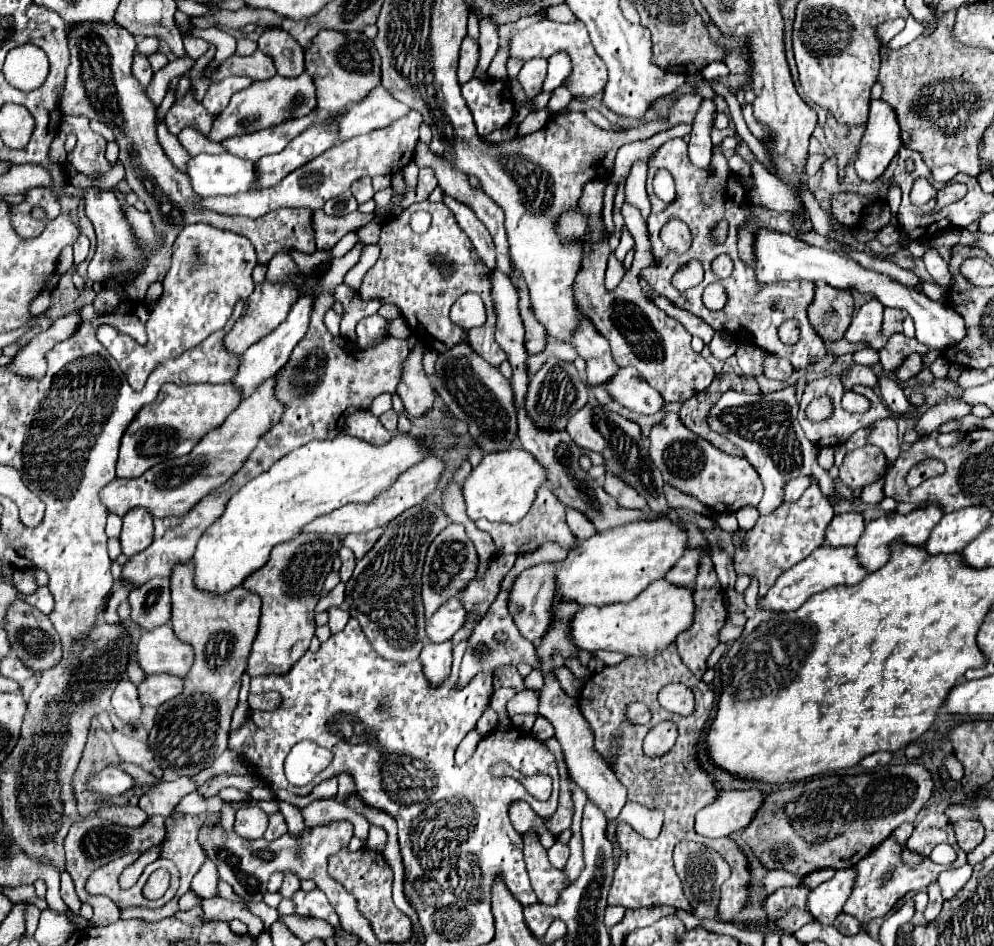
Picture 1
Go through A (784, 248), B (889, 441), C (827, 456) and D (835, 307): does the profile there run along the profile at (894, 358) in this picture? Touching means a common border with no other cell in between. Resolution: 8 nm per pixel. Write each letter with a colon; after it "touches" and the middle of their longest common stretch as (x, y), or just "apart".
A: touches (921, 342)
B: apart
C: apart
D: apart

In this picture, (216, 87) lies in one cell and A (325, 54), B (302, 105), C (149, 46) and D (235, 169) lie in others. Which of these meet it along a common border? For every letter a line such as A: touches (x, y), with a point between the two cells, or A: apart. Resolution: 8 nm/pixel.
A: apart
B: touches (232, 96)
C: apart
D: apart

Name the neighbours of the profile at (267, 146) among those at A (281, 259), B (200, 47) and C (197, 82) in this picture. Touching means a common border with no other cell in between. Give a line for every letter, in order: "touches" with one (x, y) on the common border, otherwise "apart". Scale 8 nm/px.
A: apart
B: apart
C: apart

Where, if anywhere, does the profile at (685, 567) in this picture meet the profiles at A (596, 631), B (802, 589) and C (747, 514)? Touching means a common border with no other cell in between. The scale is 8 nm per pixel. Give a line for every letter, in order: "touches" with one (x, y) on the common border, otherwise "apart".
A: touches (676, 584)
B: apart
C: apart

